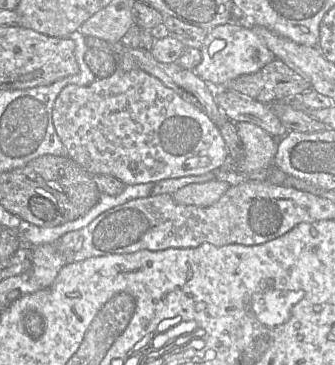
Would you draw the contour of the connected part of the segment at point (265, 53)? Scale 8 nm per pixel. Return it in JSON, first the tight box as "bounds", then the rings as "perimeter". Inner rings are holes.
{"bounds":[193,21,275,89],"perimeter":[[[234,21],[209,30],[201,47],[201,53],[202,60],[193,71],[214,89],[222,89],[232,79],[259,71],[275,58],[249,25]]]}

